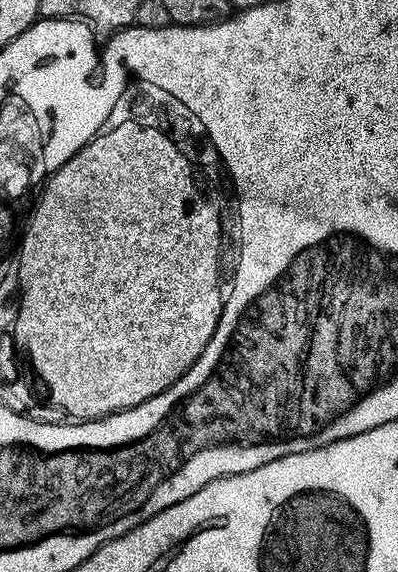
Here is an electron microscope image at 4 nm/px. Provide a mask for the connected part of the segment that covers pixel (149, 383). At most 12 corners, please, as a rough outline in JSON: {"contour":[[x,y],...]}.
{"contour":[[123,125],[22,226],[19,341],[95,417],[193,367],[215,233]]}

